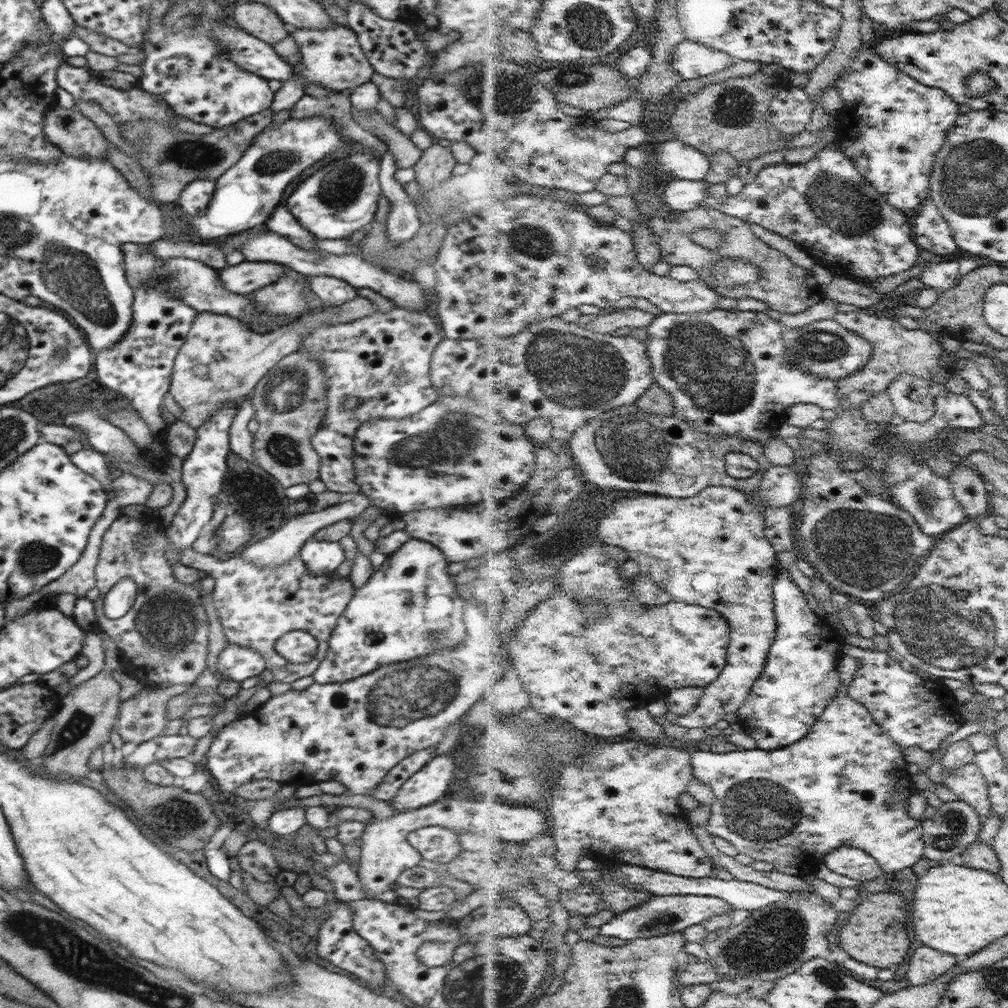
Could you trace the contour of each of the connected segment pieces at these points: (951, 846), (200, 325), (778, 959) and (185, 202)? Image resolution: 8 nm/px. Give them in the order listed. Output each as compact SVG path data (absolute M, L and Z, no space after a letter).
M966 801L943 802L936 814L923 821L927 840L927 858L951 859L960 855L978 838L983 819Z
M354 297L340 305L323 305L322 309L302 314L292 323L269 333L251 331L245 323L226 314L197 313L187 339L176 355L169 392L182 409L182 418L192 428L200 428L213 412L233 404L237 398L251 396L264 375L284 357L297 352L305 336L316 327L347 323L375 312L377 307L366 298Z
M792 890L787 900L753 911L743 923L731 926L717 940L706 942L704 945L708 952L707 961L712 962L722 979L762 976L764 980L778 982L815 958L831 958L832 948L828 936L838 920L838 908L834 903L822 899L816 891Z
M198 179L184 188L175 207L185 214L194 216L205 212L215 192L215 181Z

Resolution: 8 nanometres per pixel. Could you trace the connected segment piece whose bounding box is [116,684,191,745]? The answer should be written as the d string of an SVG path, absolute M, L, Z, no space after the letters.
M174 684L167 688L154 688L152 691L142 689L134 698L123 700L116 720L117 732L125 742L140 745L160 735L170 720L167 719L167 703L175 695L187 692L190 684Z

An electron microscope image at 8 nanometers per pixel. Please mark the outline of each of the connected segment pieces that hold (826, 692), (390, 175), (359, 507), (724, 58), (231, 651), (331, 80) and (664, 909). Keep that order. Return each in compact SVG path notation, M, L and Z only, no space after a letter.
M781 567L779 581L775 586L776 612L779 618L779 636L771 651L770 659L764 675L756 683L753 694L738 712L740 724L746 728L757 742L758 747L768 751L791 747L806 739L807 734L819 723L819 719L831 707L831 703L845 691L840 660L842 660L845 638L825 617L820 617L808 604L806 593L792 579L788 569Z
M389 152L380 156L380 174L378 174L382 193L390 203L392 209L388 213L388 237L390 241L404 242L417 235L421 227L421 218L414 202L403 190L402 184L394 179L398 172L396 161Z
M358 492L353 494L348 500L325 508L324 510L313 513L304 512L296 516L296 518L291 517L290 522L286 522L282 528L278 528L280 532L274 532L272 536L264 538L264 540L260 539L260 541L249 545L240 555L248 559L252 564L260 565L261 567L281 565L288 559L298 556L303 542L312 538L318 529L324 528L326 525L338 522L339 520L349 519L359 515L361 512L364 512L370 504L372 504L371 500L369 500L365 494Z
M687 39L677 46L673 56L673 67L686 80L694 80L724 70L735 61L736 57L727 52Z
M228 645L218 656L216 670L228 681L242 681L259 676L266 669L266 662L260 653L238 645Z
M286 24L289 36L293 38L301 59L293 65L295 77L284 81L282 87L275 92L270 108L274 114L280 110L289 110L305 95L305 84L317 82L327 90L349 92L368 82L374 74L372 65L363 53L357 34L348 26L328 27L327 29L294 28Z
M674 894L670 896L653 895L653 899L649 900L646 904L637 906L624 914L616 914L614 919L600 928L600 934L632 942L644 938L650 939L665 935L672 935L678 932L684 933L687 928L690 928L695 924L703 924L705 920L714 918L715 916L732 914L734 910L735 908L727 900L713 896L698 896L690 894Z

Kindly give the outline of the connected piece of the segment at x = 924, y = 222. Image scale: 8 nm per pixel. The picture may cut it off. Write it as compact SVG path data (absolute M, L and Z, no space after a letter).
M930 196L917 212L914 228L919 246L928 250L933 258L940 259L943 255L952 254L959 249L952 238L950 226L946 224Z

